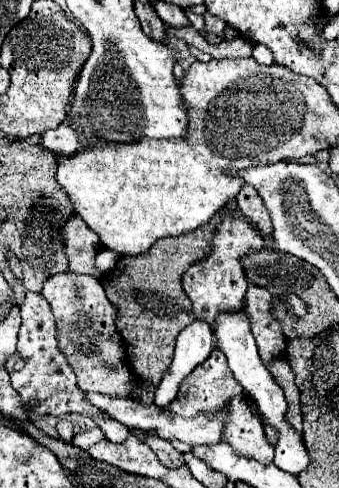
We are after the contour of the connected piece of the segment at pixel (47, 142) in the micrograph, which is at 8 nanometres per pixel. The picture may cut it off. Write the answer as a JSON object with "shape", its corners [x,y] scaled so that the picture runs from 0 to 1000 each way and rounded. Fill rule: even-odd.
{"shape":[[[183,252],[177,260],[165,260],[153,268],[124,273],[118,297],[171,318],[212,318],[224,309],[224,301],[236,301],[224,289],[224,268],[212,268],[212,260],[201,260],[195,252]]]}

